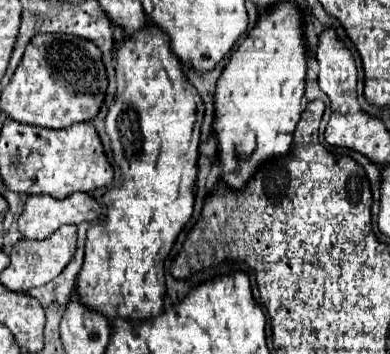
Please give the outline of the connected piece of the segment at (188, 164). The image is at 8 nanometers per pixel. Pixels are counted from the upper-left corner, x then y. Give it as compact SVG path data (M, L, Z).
M147 24L125 38L121 36L115 48L115 74L117 92L105 116L105 132L111 138L113 160L121 168L121 184L103 194L107 220L94 223L88 230L85 262L77 276L77 294L83 304L105 314L109 322L115 316L145 320L163 310L165 258L193 214L199 130L205 116L201 94L187 80L179 58L173 54L171 38L155 24Z

